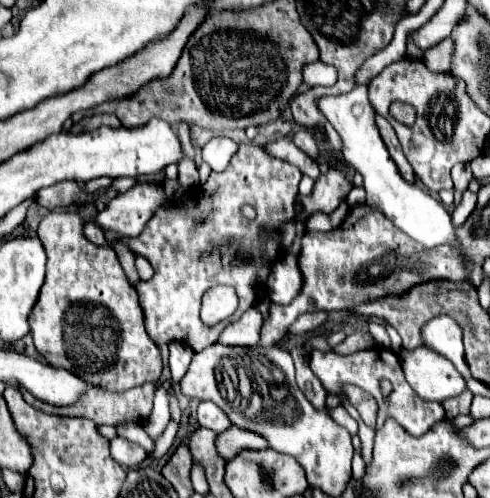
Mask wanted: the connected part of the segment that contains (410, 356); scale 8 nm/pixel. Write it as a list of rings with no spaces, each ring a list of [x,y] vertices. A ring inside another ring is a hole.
[[[417,348],[413,352],[403,350],[399,360],[407,382],[423,400],[443,402],[445,398],[461,394],[467,386],[451,360],[429,348]]]

